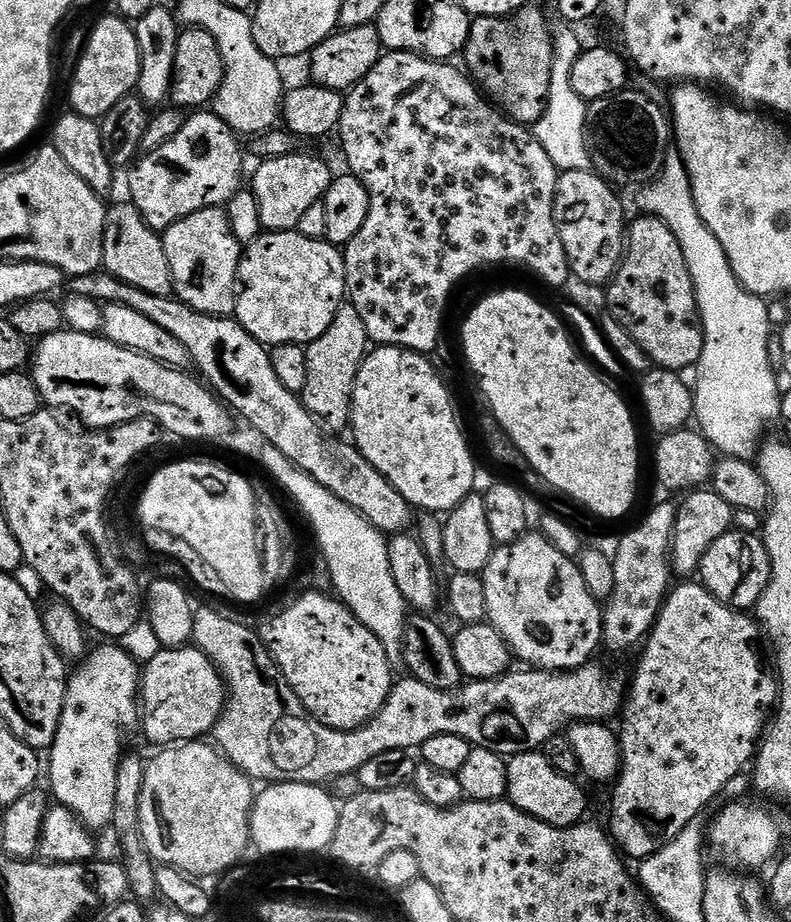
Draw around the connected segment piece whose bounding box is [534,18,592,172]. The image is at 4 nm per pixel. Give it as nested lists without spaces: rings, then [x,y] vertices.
[[[551,19],[549,28],[555,46],[555,60],[552,63],[547,108],[539,122],[534,125],[534,135],[560,171],[589,171],[592,164],[590,164],[590,152],[584,128],[586,120],[589,121],[590,116],[587,103],[574,90],[572,84],[573,65],[584,51],[584,45],[581,44],[575,33],[577,31],[562,19]]]

